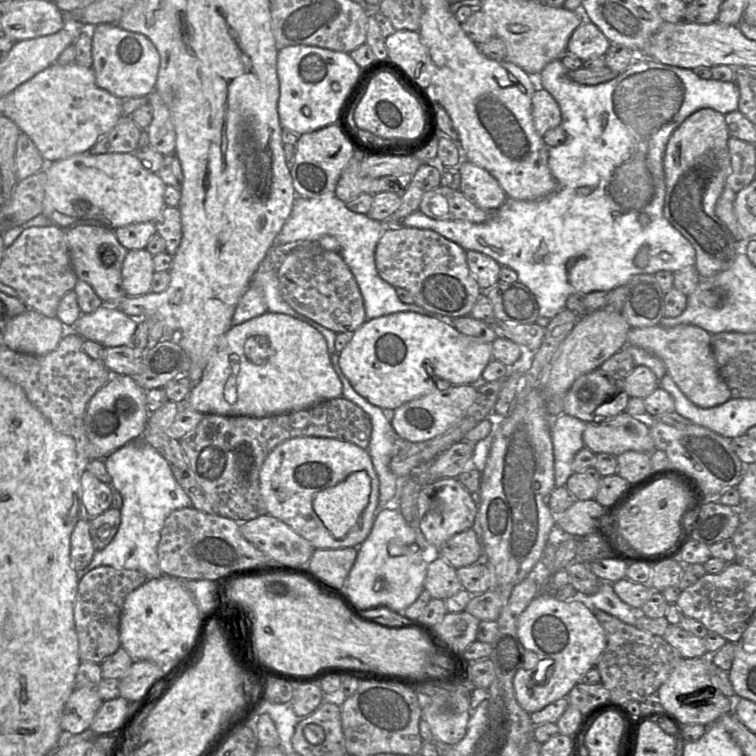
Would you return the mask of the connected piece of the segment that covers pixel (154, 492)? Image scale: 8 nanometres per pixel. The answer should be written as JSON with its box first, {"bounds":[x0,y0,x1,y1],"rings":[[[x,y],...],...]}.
{"bounds":[77,437,192,580],"rings":[[[141,437],[118,449],[112,455],[103,458],[107,472],[111,476],[111,488],[121,493],[123,506],[121,522],[113,540],[103,549],[96,550],[88,566],[77,571],[79,580],[92,569],[99,566],[111,566],[115,569],[133,569],[144,573],[148,579],[163,575],[158,565],[157,547],[161,530],[167,517],[175,510],[192,507],[192,501],[178,484],[170,465],[163,456]]]}

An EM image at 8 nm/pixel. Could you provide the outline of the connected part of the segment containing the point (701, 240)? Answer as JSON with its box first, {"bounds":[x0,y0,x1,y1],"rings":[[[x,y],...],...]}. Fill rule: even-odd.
{"bounds":[663,108,742,278],"rings":[[[703,108],[688,118],[670,136],[663,157],[666,194],[664,216],[693,246],[695,267],[701,278],[728,269],[742,244],[736,242],[727,226],[716,216],[715,205],[731,170],[730,137],[725,115]]]}

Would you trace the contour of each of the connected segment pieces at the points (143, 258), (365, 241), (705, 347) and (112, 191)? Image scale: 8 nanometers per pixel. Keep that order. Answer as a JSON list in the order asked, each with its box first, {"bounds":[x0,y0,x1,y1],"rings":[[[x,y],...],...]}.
[{"bounds":[121,248,154,296],"rings":[[[145,248],[129,250],[121,270],[125,293],[128,296],[140,296],[151,292],[154,272],[152,254]]]},{"bounds":[252,193,455,355],"rings":[[[325,193],[311,199],[296,197],[289,218],[275,237],[273,245],[265,258],[259,264],[252,282],[252,284],[258,284],[262,289],[267,311],[289,315],[310,325],[324,337],[329,355],[337,353],[334,347],[337,333],[294,311],[282,298],[277,277],[278,265],[288,252],[297,246],[316,244],[322,236],[331,236],[337,240],[339,244],[338,253],[350,269],[359,287],[364,303],[366,320],[398,312],[415,312],[452,325],[452,321],[455,318],[429,312],[416,304],[404,304],[401,302],[397,296],[396,289],[378,275],[375,265],[375,250],[385,227],[382,222],[375,221],[367,215],[350,211],[345,203],[338,199],[334,193]]]},{"bounds":[627,324,732,408],"rings":[[[659,324],[646,328],[630,328],[627,344],[643,348],[658,356],[680,390],[697,406],[709,408],[732,398],[728,385],[718,371],[711,347],[711,334],[706,330],[686,324],[670,328]]]},{"bounds":[42,153,166,231],"rings":[[[133,153],[75,154],[47,163],[42,214],[64,231],[83,225],[117,229],[132,223],[156,222],[161,215],[166,184],[145,169]]]}]

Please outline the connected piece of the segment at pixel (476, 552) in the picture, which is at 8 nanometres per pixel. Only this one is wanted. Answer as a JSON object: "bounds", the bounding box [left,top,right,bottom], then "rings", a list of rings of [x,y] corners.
{"bounds":[439,528,483,569],"rings":[[[471,528],[448,539],[439,548],[439,555],[458,569],[482,561],[483,547],[477,532]]]}

